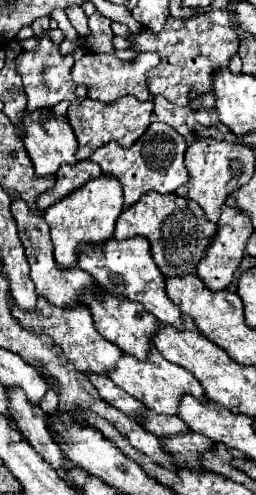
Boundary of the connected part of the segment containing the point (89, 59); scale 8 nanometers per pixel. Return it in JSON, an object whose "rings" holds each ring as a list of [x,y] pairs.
{"rings":[[[86,53],[82,59],[76,61],[72,69],[72,77],[76,85],[84,85],[88,89],[88,97],[102,101],[102,103],[112,103],[124,95],[134,95],[136,99],[150,99],[148,89],[146,89],[146,71],[158,65],[158,55],[156,53],[140,53],[136,61],[132,63],[120,63],[114,55],[104,55],[104,53]]]}

